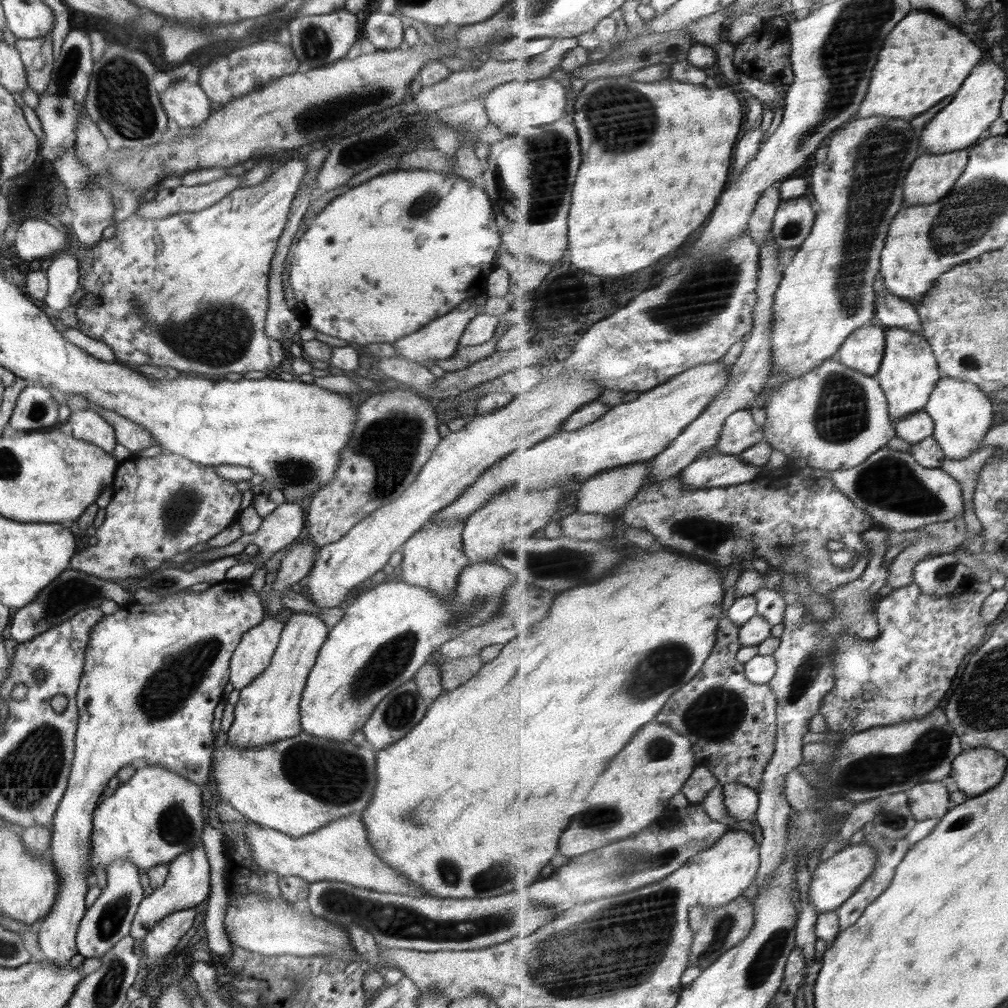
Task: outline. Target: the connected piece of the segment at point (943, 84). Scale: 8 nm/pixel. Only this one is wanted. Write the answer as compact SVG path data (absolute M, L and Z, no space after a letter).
M914 12L898 24L886 46L874 74L874 84L870 86L870 96L862 104L862 112L858 112L860 118L894 116L914 120L944 98L956 94L984 60L982 48L970 36L926 12Z

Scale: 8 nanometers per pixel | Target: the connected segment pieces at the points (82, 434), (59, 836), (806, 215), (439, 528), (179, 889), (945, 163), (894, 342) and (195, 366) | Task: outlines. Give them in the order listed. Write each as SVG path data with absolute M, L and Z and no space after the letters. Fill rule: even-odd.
M92 409L73 410L69 418L72 437L100 448L114 457L117 439L114 428Z
M224 578L204 591L184 589L163 595L156 604L131 602L113 614L104 614L90 629L76 698L79 719L74 739L74 758L64 796L52 822L50 850L60 884L57 900L40 924L38 946L46 956L46 962L70 969L68 962L77 954L75 937L87 910L85 897L90 875L93 812L108 781L126 765L139 769L150 764L164 766L166 770L176 772L200 787L210 781L215 748L212 720L216 705L224 701L224 686L229 683L230 659L242 634L258 625L265 616L264 601L248 580Z
M800 197L783 201L778 209L773 236L781 249L801 248L813 234L818 212L814 212L812 202Z
M464 520L450 524L430 524L415 532L401 547L402 581L410 586L420 586L438 596L440 600L452 600L454 588L458 586L460 572L469 565L462 549Z
M203 843L194 845L194 848L171 860L168 863L168 870L169 873L164 884L154 890L150 896L143 898L131 923L129 936L138 941L142 941L154 924L157 924L158 920L164 919L166 915L180 910L193 909L209 897L211 892L210 866Z
M967 149L948 154L921 154L906 179L905 208L944 199L967 171L970 157Z
M886 328L889 342L881 371L876 375L890 400L890 413L894 422L925 411L938 383L945 377L941 364L926 336L918 336L908 328Z
M292 158L260 184L236 187L203 210L177 213L152 221L135 213L124 222L115 224L116 232L112 238L102 239L90 250L75 251L80 274L78 301L81 307L76 308L78 330L106 343L113 350L117 362L132 368L144 364L170 366L182 374L207 377L228 372L242 374L246 370L276 372L286 356L282 340L268 337L265 333L269 308L268 272L288 221L292 200L304 186L306 172L306 161ZM90 306L100 306L100 312L88 310Z

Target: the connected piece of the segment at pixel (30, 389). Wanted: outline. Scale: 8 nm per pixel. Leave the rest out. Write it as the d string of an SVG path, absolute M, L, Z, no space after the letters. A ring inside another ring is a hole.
M28 383L20 391L10 426L19 434L54 426L58 422L59 402L46 387Z

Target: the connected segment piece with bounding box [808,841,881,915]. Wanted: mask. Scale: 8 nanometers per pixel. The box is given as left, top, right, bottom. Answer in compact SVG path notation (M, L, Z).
M865 841L856 845L850 844L828 861L816 861L816 869L812 873L812 887L808 892L809 902L815 905L820 915L840 910L874 874L878 868L878 862L881 862L881 853L878 852L878 848L874 848L874 844L866 844Z

